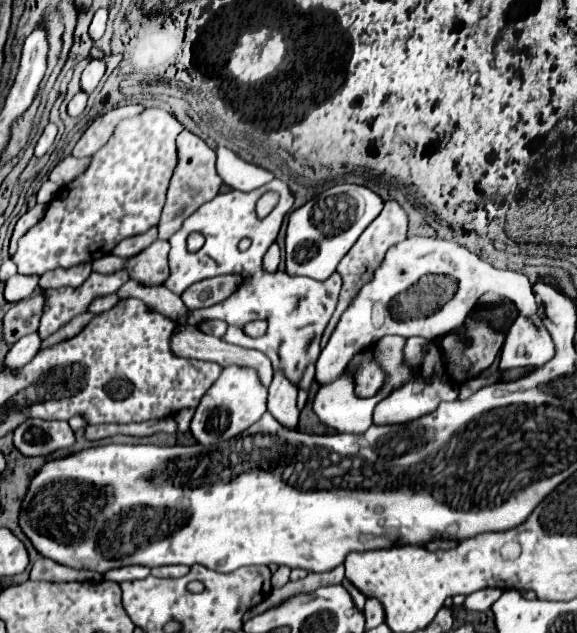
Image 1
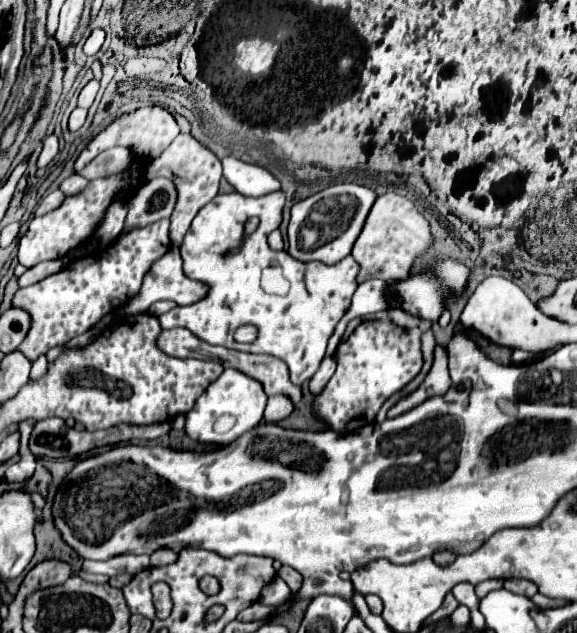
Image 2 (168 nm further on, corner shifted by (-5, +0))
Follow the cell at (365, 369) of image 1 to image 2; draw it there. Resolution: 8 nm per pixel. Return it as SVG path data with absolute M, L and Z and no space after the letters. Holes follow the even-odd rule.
M385 309L373 317L365 319L353 319L337 347L337 371L331 377L331 381L325 385L323 393L315 397L313 413L321 421L325 421L333 431L353 431L363 425L373 423L373 417L381 409L381 405L397 391L401 391L419 371L423 365L421 349L419 349L419 335L423 331L431 329L427 321L415 321L415 317L409 317L407 313L401 313L399 309Z

